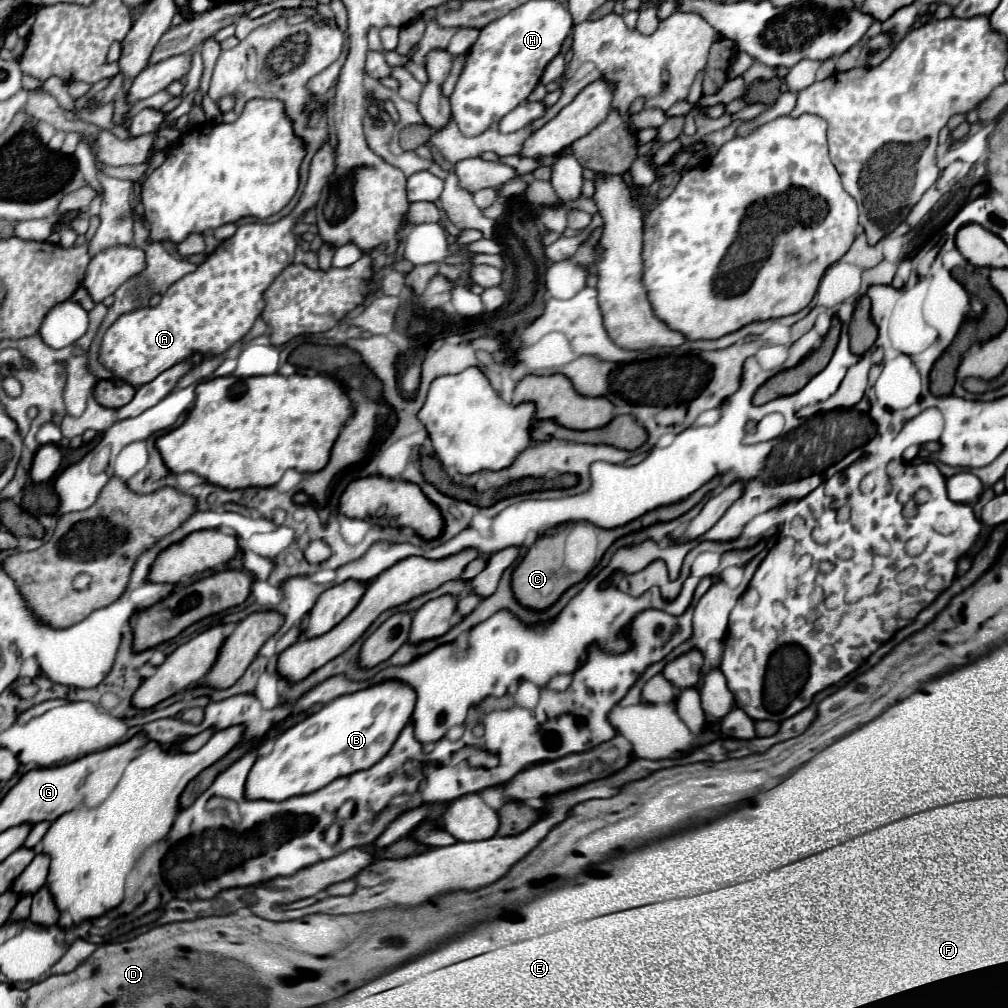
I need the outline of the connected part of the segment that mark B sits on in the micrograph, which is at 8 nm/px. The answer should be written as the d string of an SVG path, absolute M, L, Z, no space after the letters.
M384 682L384 684L372 686L372 688L348 694L348 696L340 696L340 698L324 704L322 708L314 710L304 720L300 720L300 722L292 724L288 730L280 732L278 738L274 740L272 752L268 756L260 756L256 760L256 764L252 766L248 780L246 780L246 798L252 798L252 800L266 798L266 800L282 802L292 796L316 792L336 778L342 778L352 772L374 766L392 748L400 730L410 720L414 702L416 702L416 694L410 686L400 684L400 682Z

